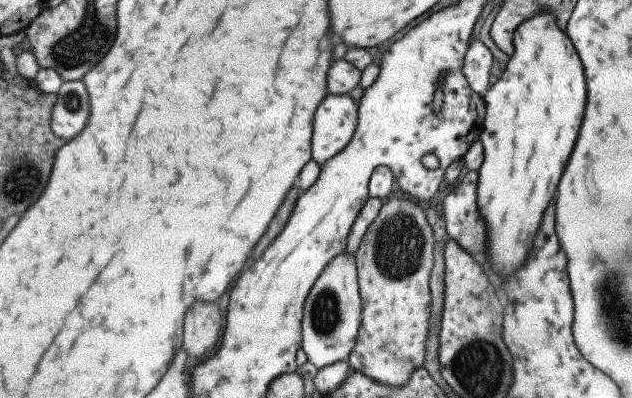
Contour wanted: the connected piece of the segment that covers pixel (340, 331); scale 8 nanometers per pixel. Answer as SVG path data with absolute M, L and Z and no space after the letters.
M346 248L334 255L310 287L301 318L300 348L306 360L317 369L348 358L354 346L361 321L361 301L358 293L356 261Z

